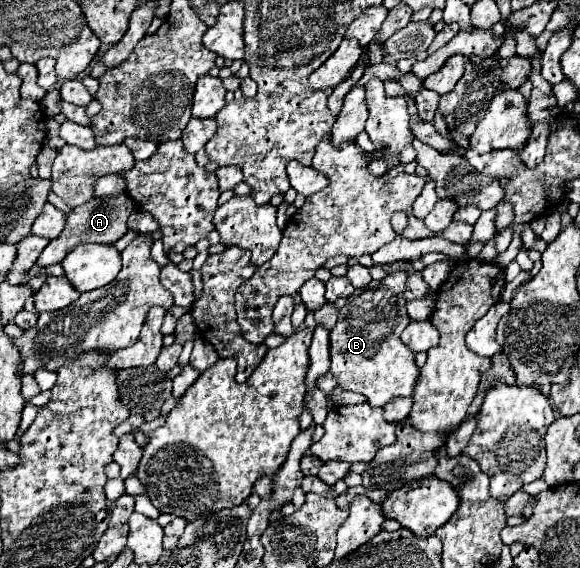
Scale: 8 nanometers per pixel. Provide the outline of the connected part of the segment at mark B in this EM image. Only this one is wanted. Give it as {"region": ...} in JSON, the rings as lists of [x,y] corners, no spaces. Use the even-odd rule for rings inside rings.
{"region":[[[394,271],[378,285],[372,281],[366,289],[358,289],[358,293],[346,297],[346,305],[330,329],[330,373],[342,389],[362,393],[372,407],[384,407],[398,395],[412,395],[420,375],[414,353],[400,341],[400,333],[410,323],[402,297],[406,279],[406,271]]]}

